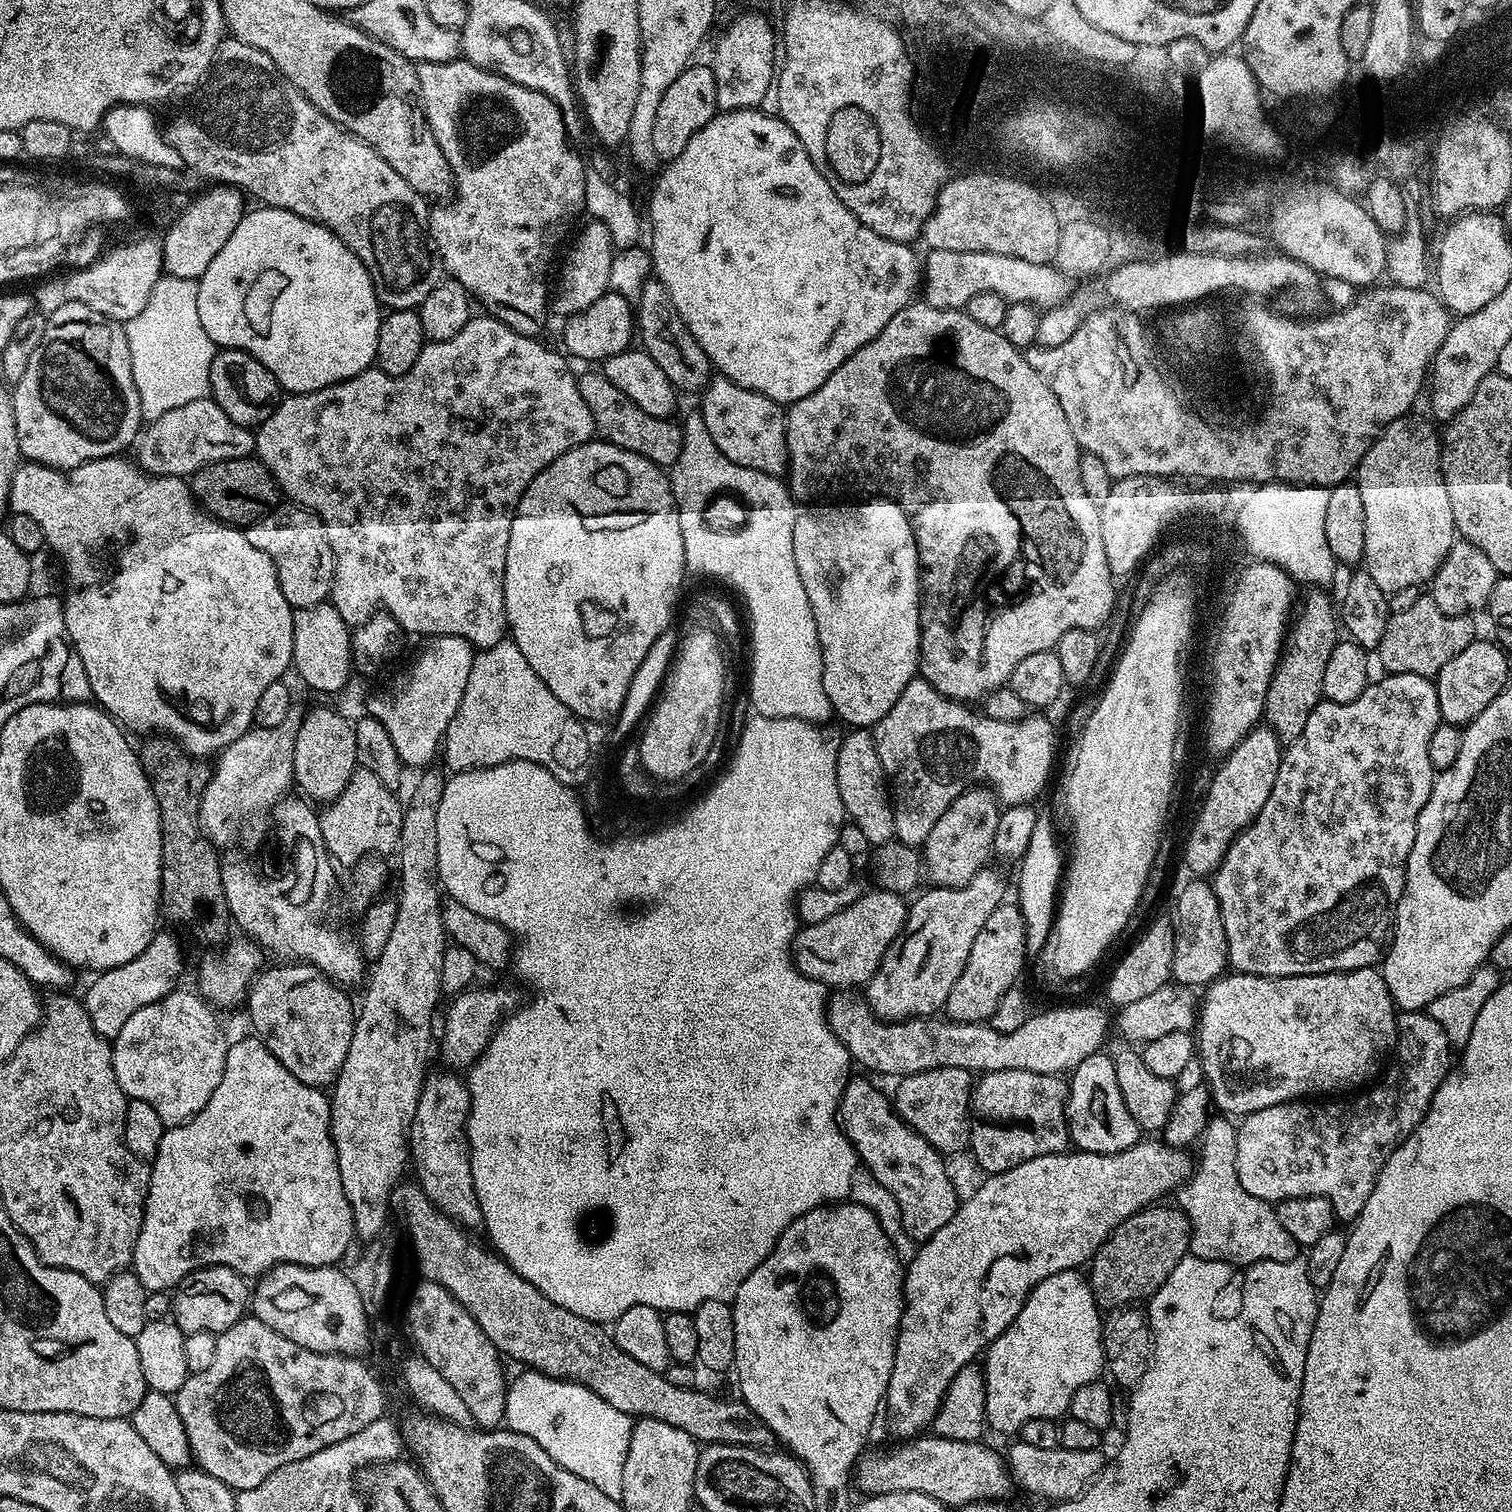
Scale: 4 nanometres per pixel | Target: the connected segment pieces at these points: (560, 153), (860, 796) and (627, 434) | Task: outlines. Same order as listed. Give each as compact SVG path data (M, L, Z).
M463 58L451 60L450 62L417 63L416 73L418 74L418 86L420 87L420 102L424 106L424 117L428 119L430 130L446 158L454 181L454 197L456 196L456 200L449 199L444 202L449 202L449 204L444 204L441 208L433 207L428 214L428 227L426 229L443 271L451 279L460 283L468 292L469 297L474 298L479 307L480 304L484 307L481 309L487 315L493 316L495 320L501 320L506 326L510 326L510 330L514 330L518 334L539 337L541 335L540 331L544 328L544 323L547 322L548 316L550 317L548 267L551 266L552 259L556 256L556 247L563 242L568 227L575 222L576 215L581 215L585 211L583 184L586 164L580 161L579 154L572 149L573 141L570 139L564 125L560 107L550 98L546 98L546 94L542 94L538 90L530 90L518 82L512 82L510 78L499 76L497 72L474 66L469 60Z
M852 730L845 740L839 741L836 749L836 777L838 794L842 798L844 815L856 823L856 828L869 840L872 846L891 841L896 834L894 826L894 804L890 799L890 784L884 774L884 767L878 758L871 731Z
M603 371L580 372L578 376L580 393L586 406L590 406L590 414L594 414L594 426L597 433L607 443L618 446L622 450L637 452L642 458L646 458L652 464L670 466L682 452L682 438L684 437L679 423L671 424L671 419L663 416L651 416L646 410L638 410L622 390L610 386L610 382L604 377Z

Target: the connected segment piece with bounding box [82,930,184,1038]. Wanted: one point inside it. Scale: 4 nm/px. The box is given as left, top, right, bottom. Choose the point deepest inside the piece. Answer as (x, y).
(116, 993)

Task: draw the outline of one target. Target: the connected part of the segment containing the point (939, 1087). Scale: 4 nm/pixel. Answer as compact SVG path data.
M935 1068L903 1077L894 1097L897 1114L918 1134L922 1134L942 1154L960 1152L969 1147L972 1139L973 1073L961 1068Z

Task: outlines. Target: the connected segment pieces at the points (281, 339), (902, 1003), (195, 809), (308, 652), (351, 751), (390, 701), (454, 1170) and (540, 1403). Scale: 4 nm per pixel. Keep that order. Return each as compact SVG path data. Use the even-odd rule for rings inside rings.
M256 206L253 212L251 209L240 219L234 234L230 234L229 240L226 241L226 246L222 246L222 250L218 250L214 262L210 262L210 266L206 266L206 274L200 276L198 318L202 318L202 330L206 330L206 334L210 334L210 338L217 346L237 348L258 358L258 362L262 362L262 366L266 366L266 370L270 370L270 374L274 374L274 378L285 393L295 394L334 386L338 382L354 378L367 368L373 367L378 350L378 330L382 319L382 305L376 298L376 291L370 282L370 274L366 270L366 266L362 266L360 259L329 228L324 228L321 224L302 218L298 214L290 214L290 210Z
M992 866L984 867L961 888L932 886L927 890L929 892L922 893L916 901L911 901L908 921L905 922L904 929L886 950L876 973L868 979L867 1002L872 1007L872 1013L883 1020L935 1017L943 1009L946 998L950 998L950 990L954 990L954 982L958 982L958 974L962 974L962 966L966 966L966 958L970 958L970 946L974 946L974 938L978 938L986 918L990 918L993 910L1006 900L1004 880L992 869Z
M148 738L144 745L139 745L140 765L154 790L154 798L160 811L160 829L162 830L162 862L160 863L160 908L162 916L181 924L200 944L220 946L229 939L230 917L226 894L222 890L220 877L221 857L216 857L217 849L210 846L200 826L200 795L208 785L210 768L203 759L191 756L171 738Z
M325 602L318 606L306 606L295 609L294 618L294 650L292 651L292 668L294 672L304 679L308 688L316 692L340 692L348 684L348 675L353 675L352 663L352 632L346 622L342 622L342 614L334 610L331 602Z
M312 708L303 713L294 742L294 770L292 779L295 787L301 788L309 801L331 802L346 790L350 778L358 767L358 746L354 746L354 724L332 708Z
M434 636L425 639L423 644L424 649L417 654L404 685L389 696L374 697L366 708L367 715L386 726L386 734L390 734L394 750L398 750L398 758L402 762L432 760L435 756L437 759L444 732L458 710L460 696L464 692L460 664L471 665L474 655L472 643L457 636Z
M433 1071L424 1077L418 1110L414 1110L414 1122L408 1127L408 1155L411 1167L416 1167L415 1183L428 1195L430 1202L460 1227L475 1230L483 1225L484 1219L470 1170L468 1112L472 1109L472 1099L467 1083L461 1077L459 1080L455 1071L443 1071Z
M531 1370L521 1371L516 1381L508 1384L508 1397L504 1419L507 1427L518 1434L526 1434L526 1438L534 1438L558 1466L570 1470L570 1474L578 1474L578 1478L586 1478L590 1486L598 1486L602 1494L619 1500L622 1494L622 1466L626 1466L626 1450L630 1446L630 1434L634 1423L633 1417L622 1414L622 1410L614 1410L610 1402L602 1402L594 1390L572 1380L556 1380L552 1376L542 1376Z

